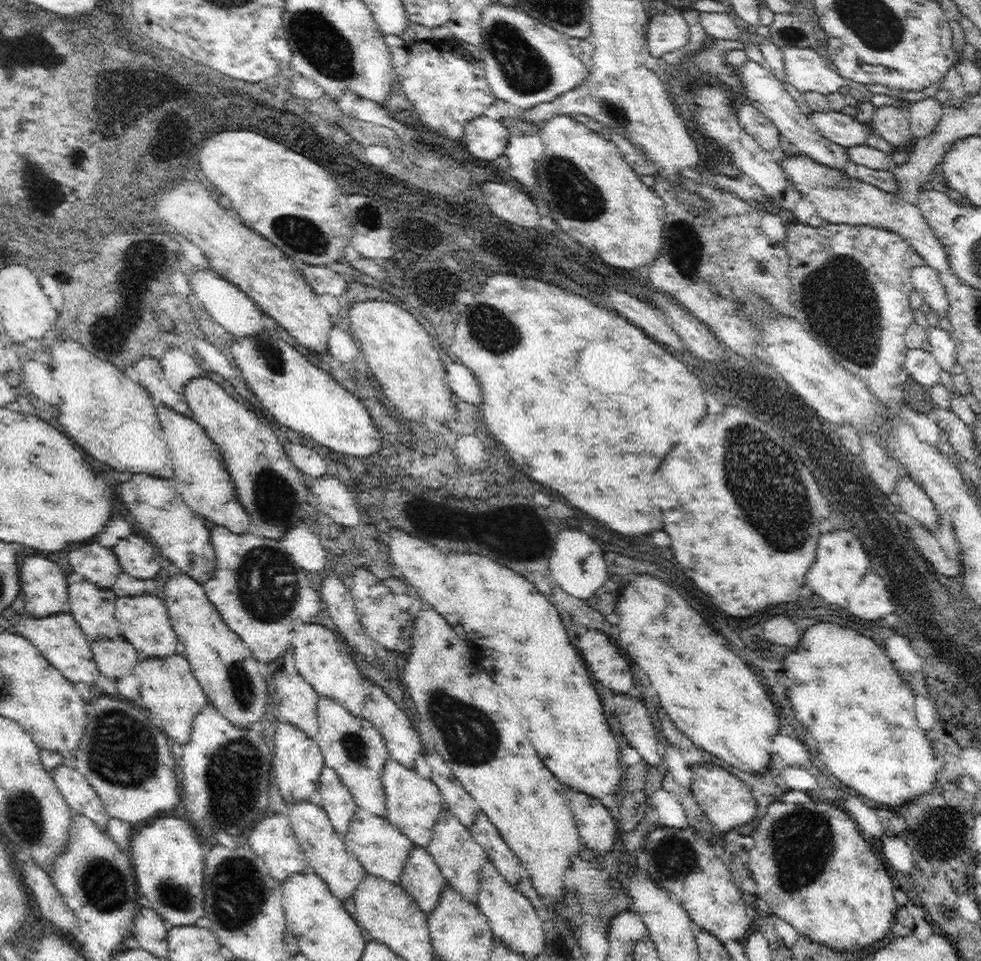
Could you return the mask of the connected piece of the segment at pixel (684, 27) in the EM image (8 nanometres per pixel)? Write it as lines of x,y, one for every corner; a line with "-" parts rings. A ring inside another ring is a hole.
672,7
670,16
651,16
647,24
647,45
652,58
682,50
690,42
689,26
681,11

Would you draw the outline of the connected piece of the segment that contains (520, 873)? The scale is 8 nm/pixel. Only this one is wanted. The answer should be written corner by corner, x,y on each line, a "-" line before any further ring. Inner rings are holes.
481,812
481,816
477,818
470,830
474,841
486,854
487,861
496,867
506,884
517,890
520,880
526,878
525,871
512,855
512,851
501,840
500,834
490,823
489,818

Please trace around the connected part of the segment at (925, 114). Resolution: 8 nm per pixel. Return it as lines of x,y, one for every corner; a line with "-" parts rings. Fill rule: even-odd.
935,98
912,102
907,109
914,143
934,134
944,114
943,105

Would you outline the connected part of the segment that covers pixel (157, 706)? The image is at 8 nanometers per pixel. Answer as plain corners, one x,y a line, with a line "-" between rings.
184,654
165,660
144,661
144,664
138,666
138,674
142,683
139,705
171,740
176,740
181,745
188,744
192,724
210,704
198,681
191,674

